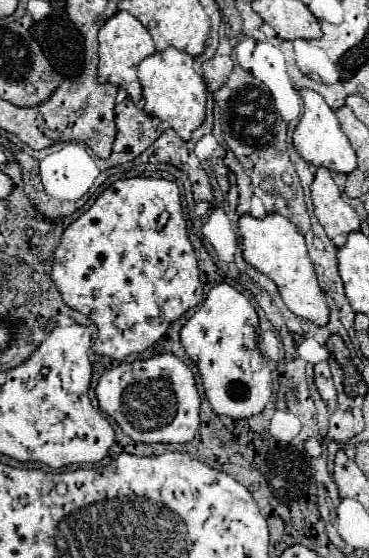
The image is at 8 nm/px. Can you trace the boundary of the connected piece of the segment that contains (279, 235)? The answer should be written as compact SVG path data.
M268 214L266 218L258 220L252 216L242 216L238 222L240 236L242 236L242 254L244 260L266 274L274 284L278 286L278 292L284 300L284 304L300 318L306 318L318 326L328 324L328 306L326 296L318 286L312 260L306 250L304 232L294 226L288 218L280 214Z

